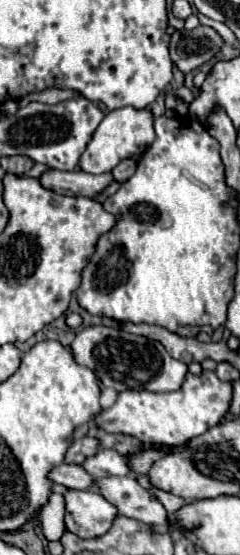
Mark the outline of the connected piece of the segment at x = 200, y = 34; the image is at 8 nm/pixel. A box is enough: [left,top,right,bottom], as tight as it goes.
[169,26,223,74]

